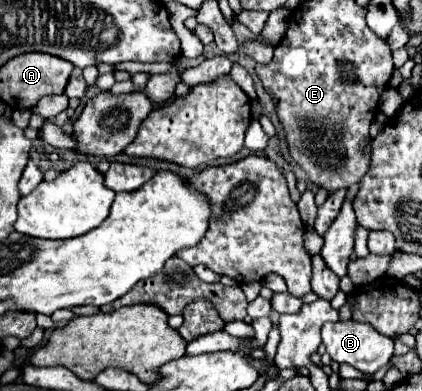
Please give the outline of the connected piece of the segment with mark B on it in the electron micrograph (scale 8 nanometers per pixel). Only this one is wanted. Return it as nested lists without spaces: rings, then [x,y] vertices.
[[[355,320],[327,322],[321,328],[321,340],[323,340],[331,360],[335,360],[339,364],[351,364],[353,368],[357,368],[365,374],[375,374],[379,368],[387,366],[393,356],[393,340],[379,334],[375,328],[371,328],[371,324],[365,324],[365,322],[355,322]]]

